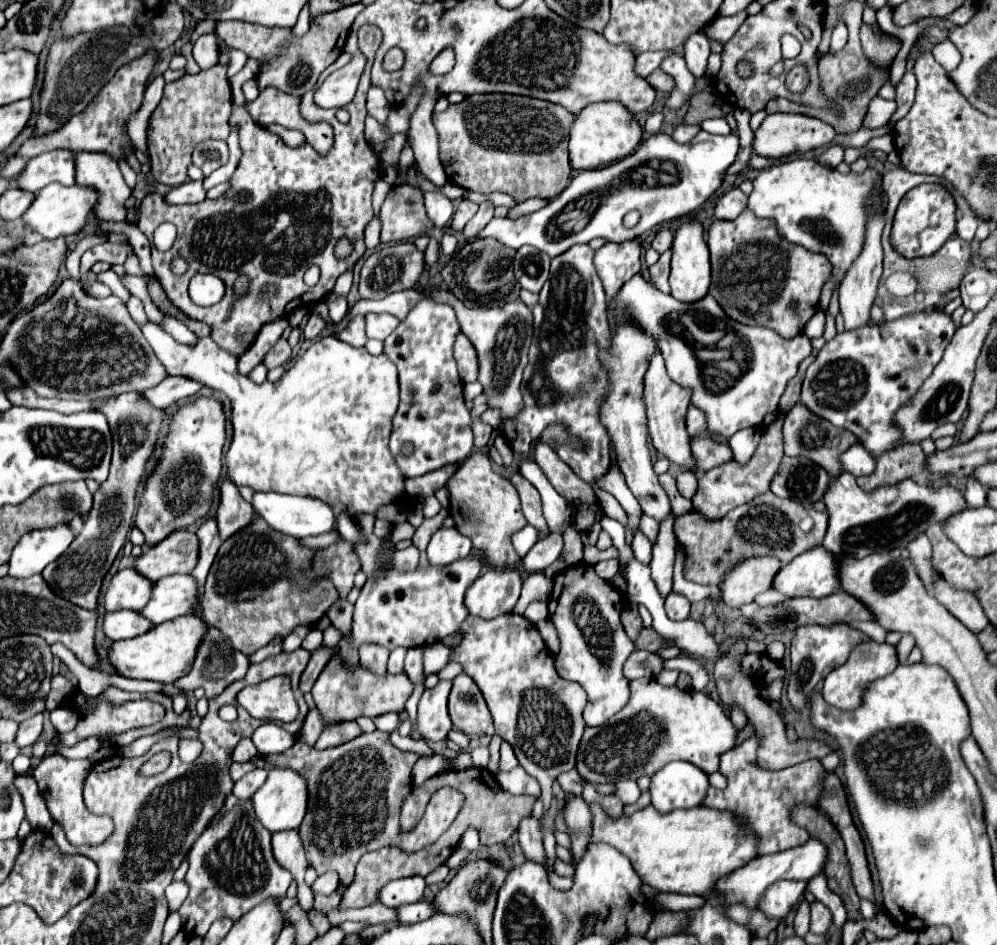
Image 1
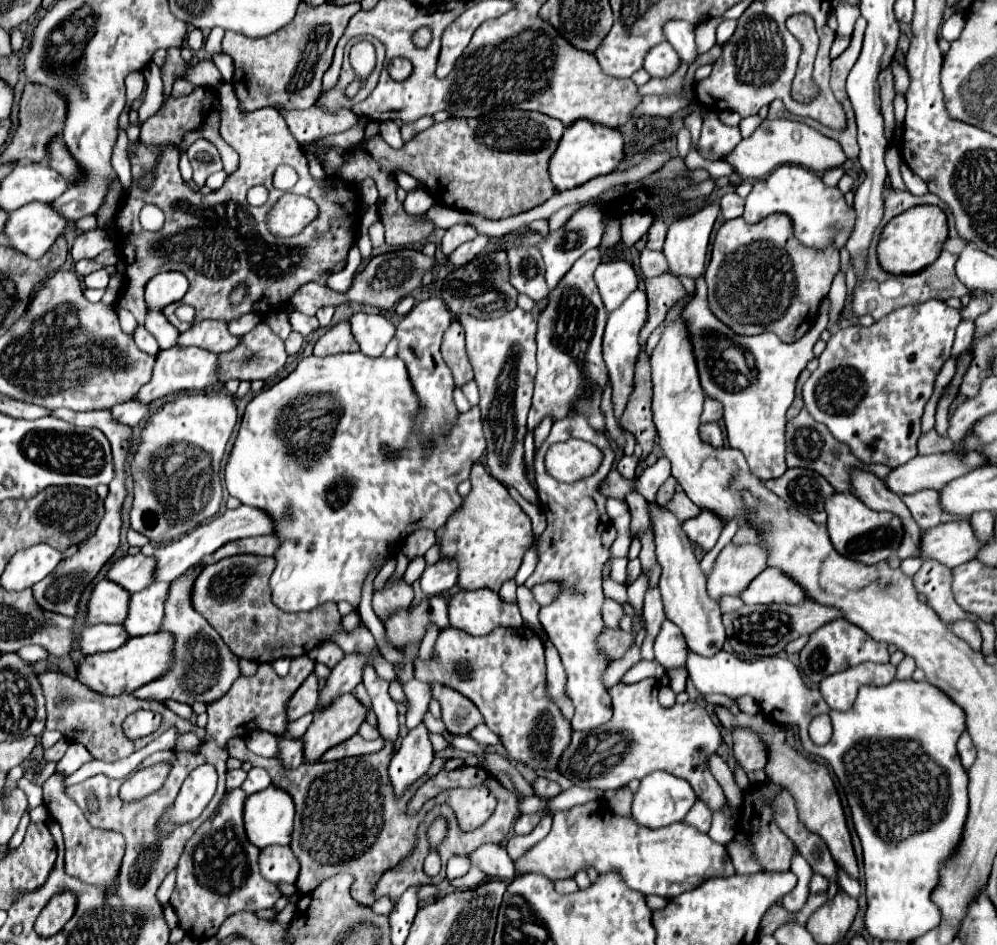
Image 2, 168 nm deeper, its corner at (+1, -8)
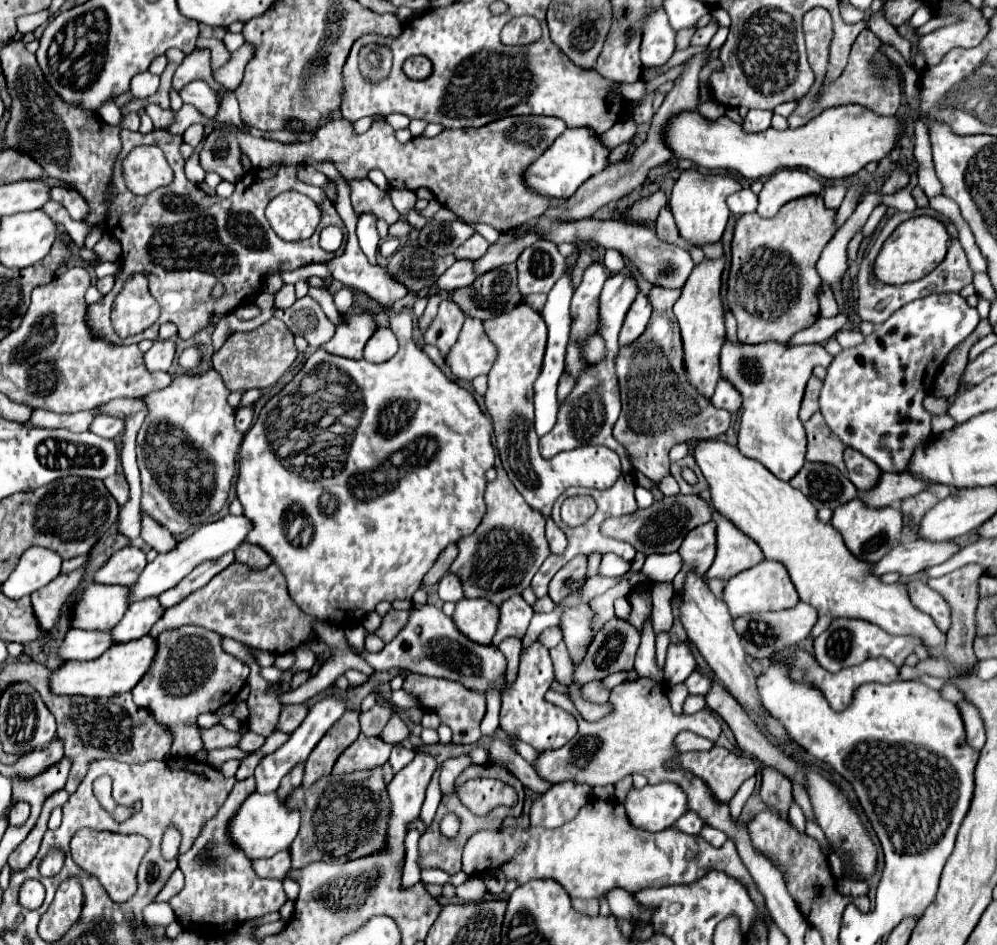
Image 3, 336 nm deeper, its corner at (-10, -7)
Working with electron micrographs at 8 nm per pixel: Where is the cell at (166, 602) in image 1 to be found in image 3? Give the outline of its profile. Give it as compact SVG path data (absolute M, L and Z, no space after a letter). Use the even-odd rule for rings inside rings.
M158 598L140 600L138 604L132 604L122 620L110 630L112 642L122 644L134 638L142 638L148 634L148 630L154 626L158 616L162 616L162 606L158 604Z

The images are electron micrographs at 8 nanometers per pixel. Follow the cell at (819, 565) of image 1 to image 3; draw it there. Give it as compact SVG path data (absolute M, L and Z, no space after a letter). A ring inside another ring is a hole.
M764 558L756 566L748 568L748 570L742 570L736 576L732 576L730 580L726 580L722 600L726 602L726 606L730 610L730 616L738 618L738 616L746 616L750 612L768 612L768 610L792 608L792 606L798 604L798 592L792 586L792 580L788 576L786 566L782 562Z

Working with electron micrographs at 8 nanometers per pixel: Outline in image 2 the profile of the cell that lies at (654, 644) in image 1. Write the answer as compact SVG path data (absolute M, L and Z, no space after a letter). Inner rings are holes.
M605 629L603 637L599 637L599 643L613 659L619 659L631 649L631 645L635 643L635 637L621 629Z

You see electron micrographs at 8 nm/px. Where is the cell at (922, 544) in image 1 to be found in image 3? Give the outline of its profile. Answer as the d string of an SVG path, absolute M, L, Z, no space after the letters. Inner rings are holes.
M846 448L844 450L844 462L846 462L848 478L854 482L854 486L858 490L872 488L874 482L878 482L878 476L882 474L880 468L872 460L868 460L866 456L862 456L854 448Z

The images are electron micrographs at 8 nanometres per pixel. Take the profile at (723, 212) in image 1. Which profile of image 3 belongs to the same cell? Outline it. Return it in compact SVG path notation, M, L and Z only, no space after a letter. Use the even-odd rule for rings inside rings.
M742 188L736 194L730 194L726 200L732 214L748 214L754 212L758 206L758 196L750 188Z

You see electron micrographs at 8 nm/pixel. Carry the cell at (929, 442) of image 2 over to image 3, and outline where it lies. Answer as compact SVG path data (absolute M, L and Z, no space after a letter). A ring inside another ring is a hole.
M934 414L932 416L932 432L934 434L940 434L944 430L950 430L950 428L954 428L954 424L956 422L948 414Z

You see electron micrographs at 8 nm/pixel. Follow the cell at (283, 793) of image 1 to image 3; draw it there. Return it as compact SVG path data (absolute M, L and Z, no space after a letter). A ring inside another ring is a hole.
M250 794L236 814L228 822L228 838L232 844L246 854L248 860L270 858L282 850L288 850L300 828L300 814L288 812L288 808L278 800L276 794Z

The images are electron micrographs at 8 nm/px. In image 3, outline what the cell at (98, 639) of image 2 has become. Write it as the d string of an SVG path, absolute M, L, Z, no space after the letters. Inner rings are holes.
M72 628L66 632L58 648L58 656L64 662L68 660L86 662L102 656L110 646L112 646L112 640L108 632L86 632L86 630Z

